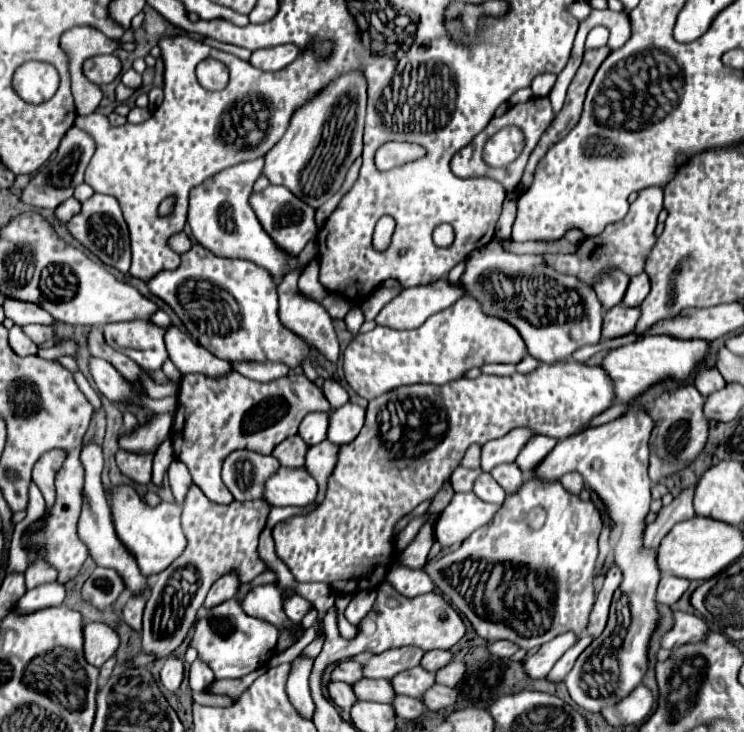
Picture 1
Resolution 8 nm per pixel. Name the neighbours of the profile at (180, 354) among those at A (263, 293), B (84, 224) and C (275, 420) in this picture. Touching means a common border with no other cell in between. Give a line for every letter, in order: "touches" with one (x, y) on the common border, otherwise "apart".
A: touches (203, 346)
B: apart
C: touches (206, 374)

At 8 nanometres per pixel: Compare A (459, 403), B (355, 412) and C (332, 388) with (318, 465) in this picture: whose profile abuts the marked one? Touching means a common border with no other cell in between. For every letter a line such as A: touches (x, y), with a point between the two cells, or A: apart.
A: touches (329, 476)
B: touches (332, 442)
C: apart

